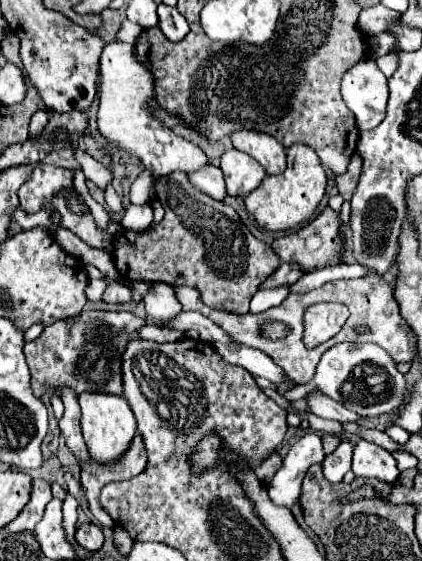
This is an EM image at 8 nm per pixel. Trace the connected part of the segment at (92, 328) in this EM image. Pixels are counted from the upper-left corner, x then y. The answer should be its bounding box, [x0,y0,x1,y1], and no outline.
[25,310,145,396]

